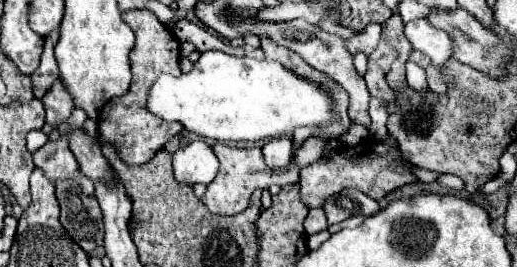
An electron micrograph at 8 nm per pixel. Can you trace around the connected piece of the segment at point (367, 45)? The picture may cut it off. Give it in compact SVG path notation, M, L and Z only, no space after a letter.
M369 24L363 32L359 32L355 38L347 38L345 44L349 44L349 54L355 56L357 52L369 56L377 44L379 44L379 36L382 33L381 24Z

